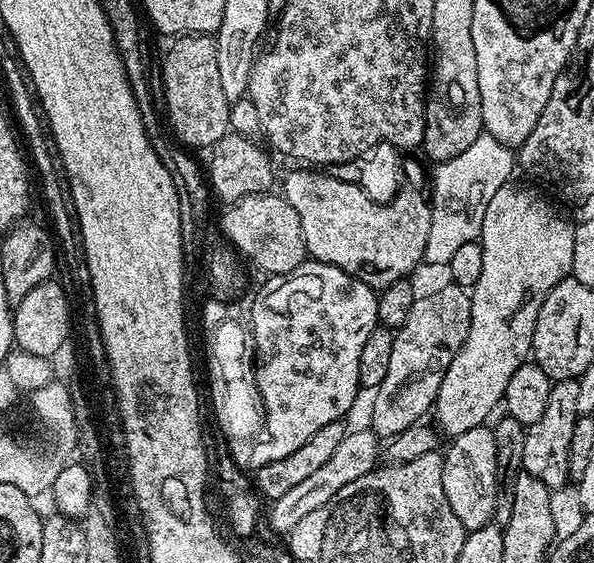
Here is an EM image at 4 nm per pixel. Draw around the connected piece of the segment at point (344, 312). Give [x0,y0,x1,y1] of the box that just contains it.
[252,259,378,470]

